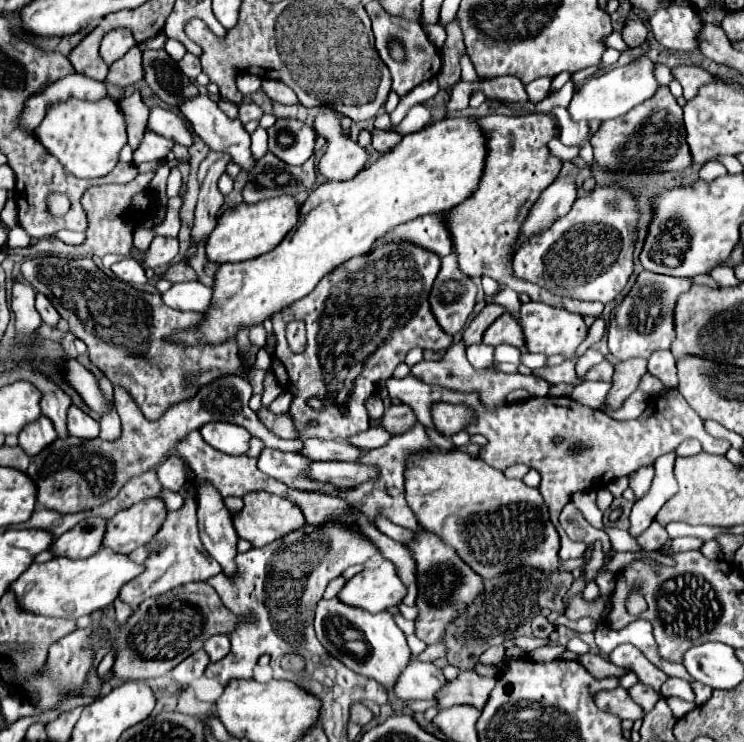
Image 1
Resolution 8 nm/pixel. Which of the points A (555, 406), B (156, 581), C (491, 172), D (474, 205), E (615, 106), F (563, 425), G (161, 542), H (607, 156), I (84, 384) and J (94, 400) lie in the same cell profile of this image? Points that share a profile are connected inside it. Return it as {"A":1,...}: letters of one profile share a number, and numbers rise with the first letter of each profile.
{"A":1,"B":2,"C":3,"D":3,"E":4,"F":1,"G":2,"H":5,"I":6,"J":6}

